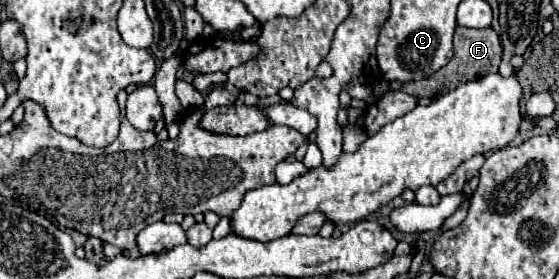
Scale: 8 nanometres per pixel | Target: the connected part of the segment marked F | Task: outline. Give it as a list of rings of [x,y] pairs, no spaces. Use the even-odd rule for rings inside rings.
[[[457,26],[455,38],[453,38],[453,50],[455,50],[455,58],[447,66],[443,66],[441,70],[437,70],[437,74],[425,78],[421,82],[405,82],[405,84],[401,84],[401,92],[411,94],[415,98],[435,100],[435,98],[451,92],[453,88],[461,86],[461,84],[465,84],[469,80],[477,80],[477,78],[483,78],[485,74],[497,72],[499,62],[501,62],[501,44],[499,44],[499,36],[497,36],[497,32],[493,28],[475,30],[475,28]]]

